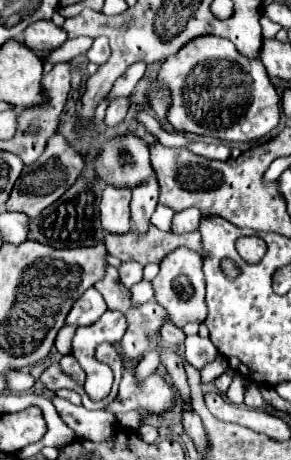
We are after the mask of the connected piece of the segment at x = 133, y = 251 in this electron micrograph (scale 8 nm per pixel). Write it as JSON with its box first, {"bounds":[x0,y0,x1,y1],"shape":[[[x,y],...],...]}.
{"bounds":[104,224,204,265],"shape":[[[150,224],[150,229],[144,237],[136,237],[134,233],[126,233],[122,237],[106,235],[104,245],[106,245],[106,251],[118,257],[120,261],[138,261],[140,265],[148,265],[148,263],[160,265],[170,251],[180,246],[187,246],[204,257],[198,230],[176,235],[171,231],[162,231],[153,224]]]}

